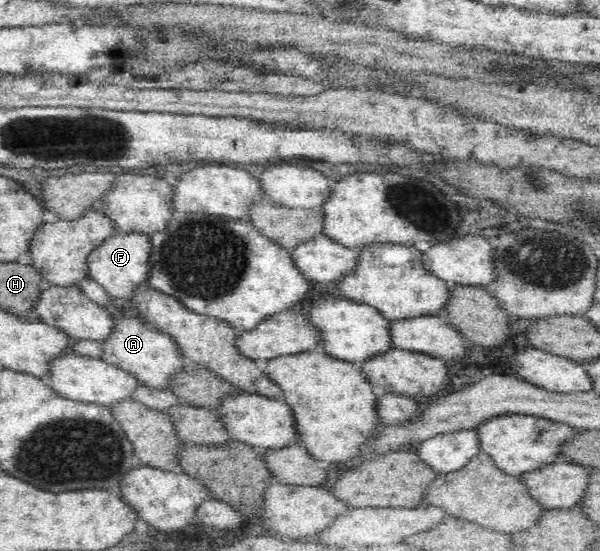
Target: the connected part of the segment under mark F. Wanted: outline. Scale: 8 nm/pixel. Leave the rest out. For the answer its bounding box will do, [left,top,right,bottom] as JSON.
[88,231,151,300]

